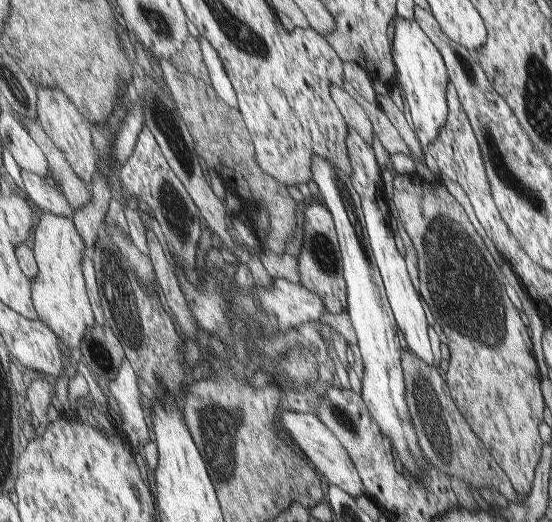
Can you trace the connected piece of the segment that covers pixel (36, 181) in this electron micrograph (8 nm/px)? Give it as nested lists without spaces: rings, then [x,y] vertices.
[[[21,169],[23,185],[32,201],[38,205],[42,212],[52,213],[58,217],[66,217],[74,222],[74,211],[63,196],[62,191],[56,189],[53,182],[48,183],[48,178],[30,173],[26,169]]]

